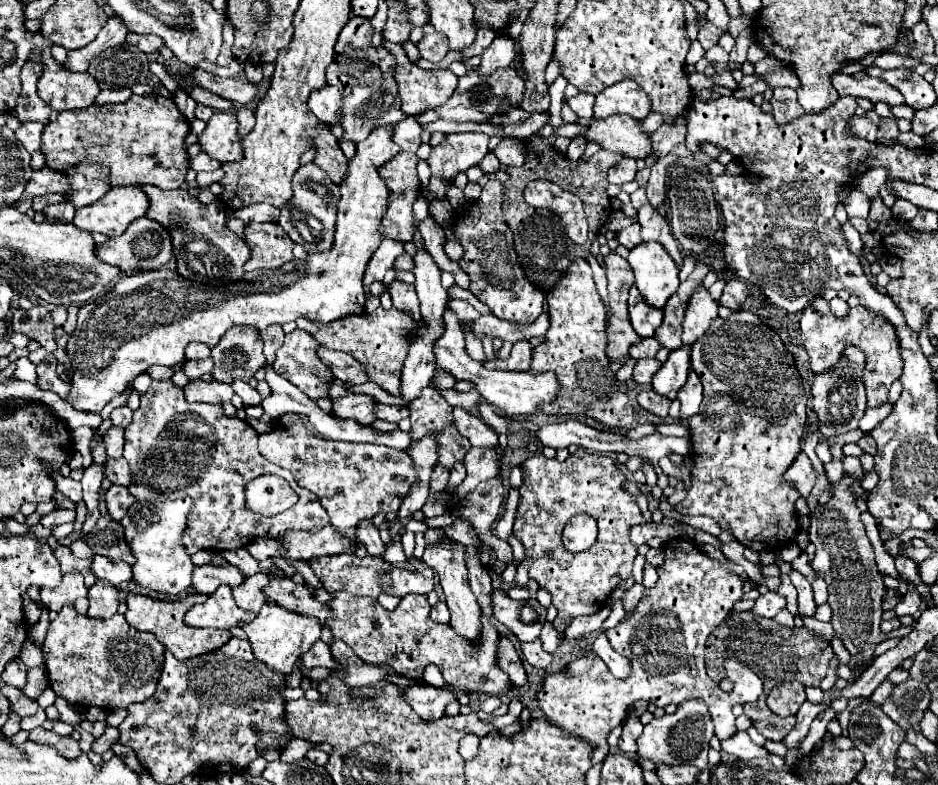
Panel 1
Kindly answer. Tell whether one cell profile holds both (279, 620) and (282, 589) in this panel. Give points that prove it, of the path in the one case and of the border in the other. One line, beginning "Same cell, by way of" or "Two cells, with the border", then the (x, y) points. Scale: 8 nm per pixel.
Two cells, with the border (272, 602), (285, 608), (285, 611), (307, 616), (309, 619), (317, 619), (317, 623), (320, 623), (322, 629), (320, 639)

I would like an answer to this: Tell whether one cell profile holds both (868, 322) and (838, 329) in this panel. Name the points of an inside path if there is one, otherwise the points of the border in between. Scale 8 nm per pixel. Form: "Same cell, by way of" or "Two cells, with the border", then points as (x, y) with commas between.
Same cell, by way of (853, 320)

